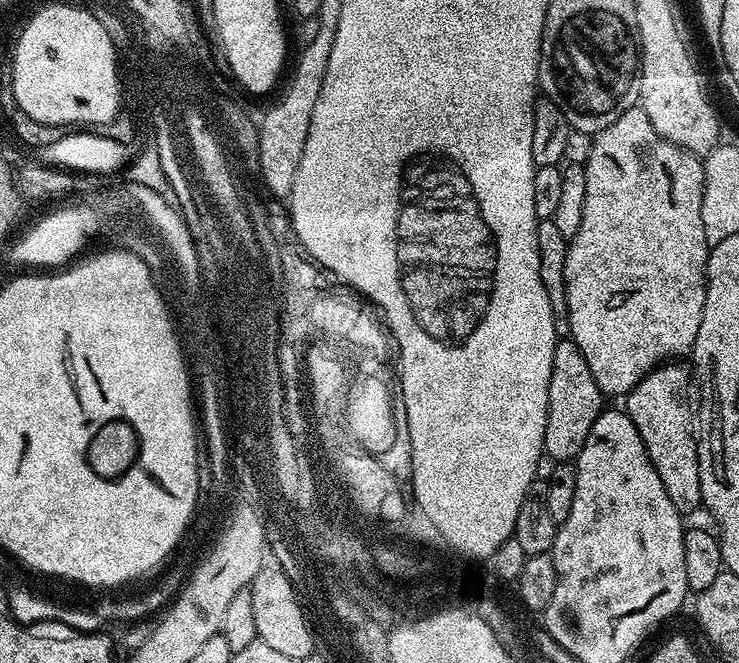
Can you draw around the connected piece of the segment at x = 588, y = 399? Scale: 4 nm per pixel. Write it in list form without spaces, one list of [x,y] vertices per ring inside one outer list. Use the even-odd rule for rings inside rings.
[[[570,338],[557,339],[554,346],[554,362],[550,370],[550,394],[548,395],[548,413],[546,414],[546,434],[544,450],[558,462],[575,461],[576,455],[586,446],[586,434],[590,426],[600,417],[606,408],[606,397],[601,392],[582,350]]]

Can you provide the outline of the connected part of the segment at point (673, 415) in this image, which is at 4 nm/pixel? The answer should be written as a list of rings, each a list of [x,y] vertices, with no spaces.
[[[665,362],[659,368],[647,372],[638,386],[634,386],[623,397],[622,408],[630,422],[642,434],[646,454],[662,478],[662,487],[670,497],[670,502],[681,514],[701,511],[704,499],[702,486],[705,477],[700,477],[700,448],[696,445],[696,428],[692,425],[692,396],[688,393],[688,372],[680,362]]]

